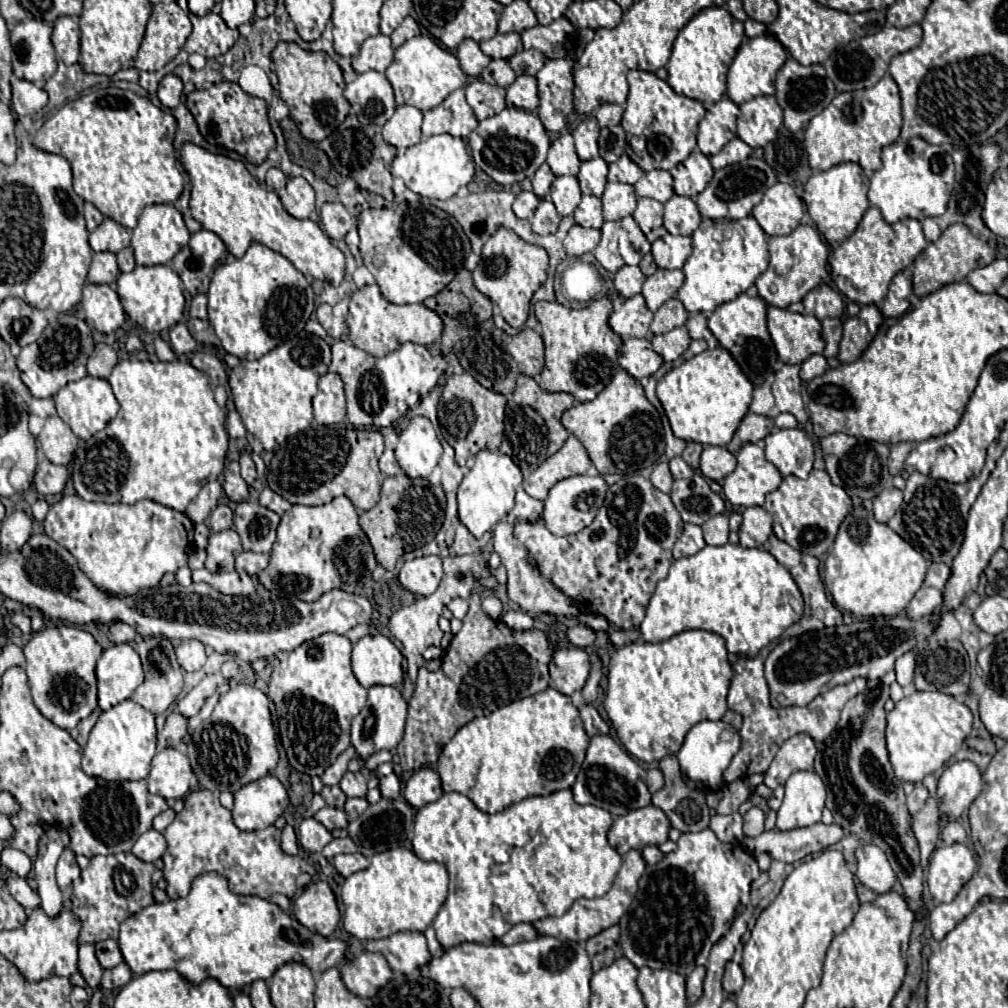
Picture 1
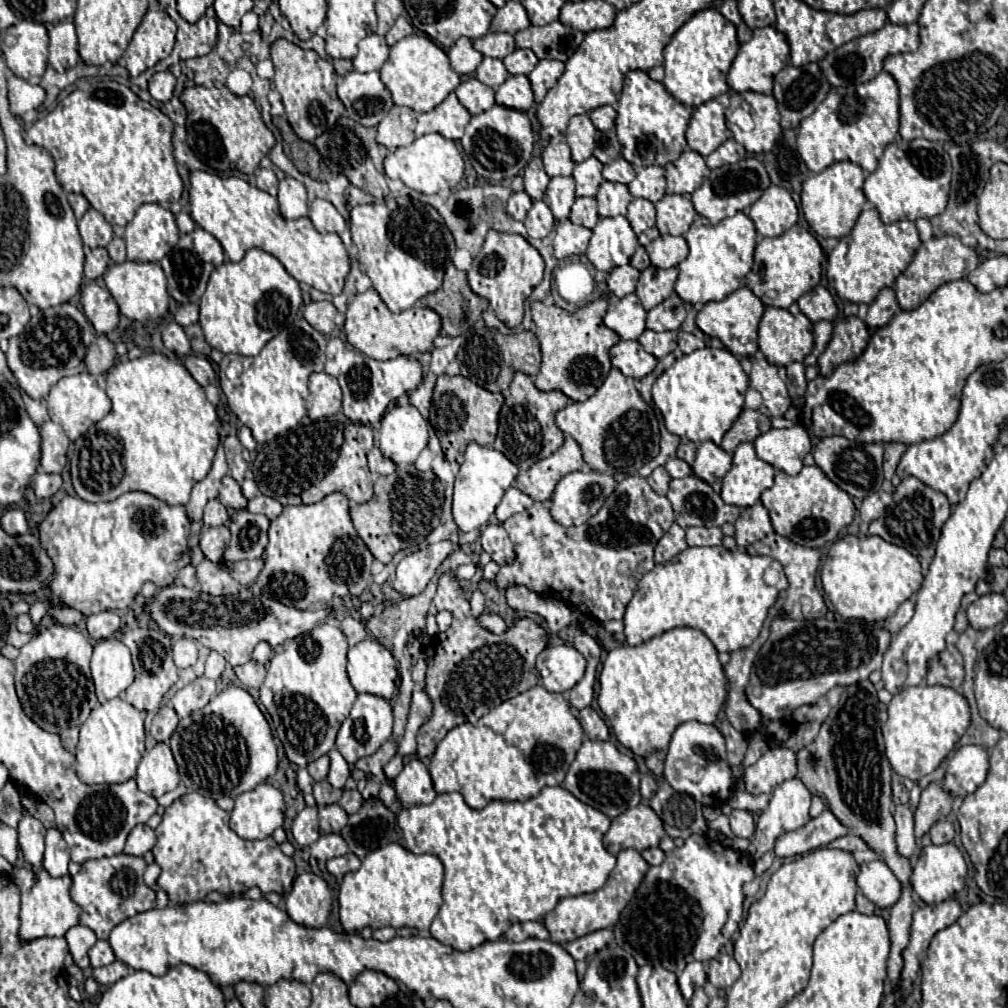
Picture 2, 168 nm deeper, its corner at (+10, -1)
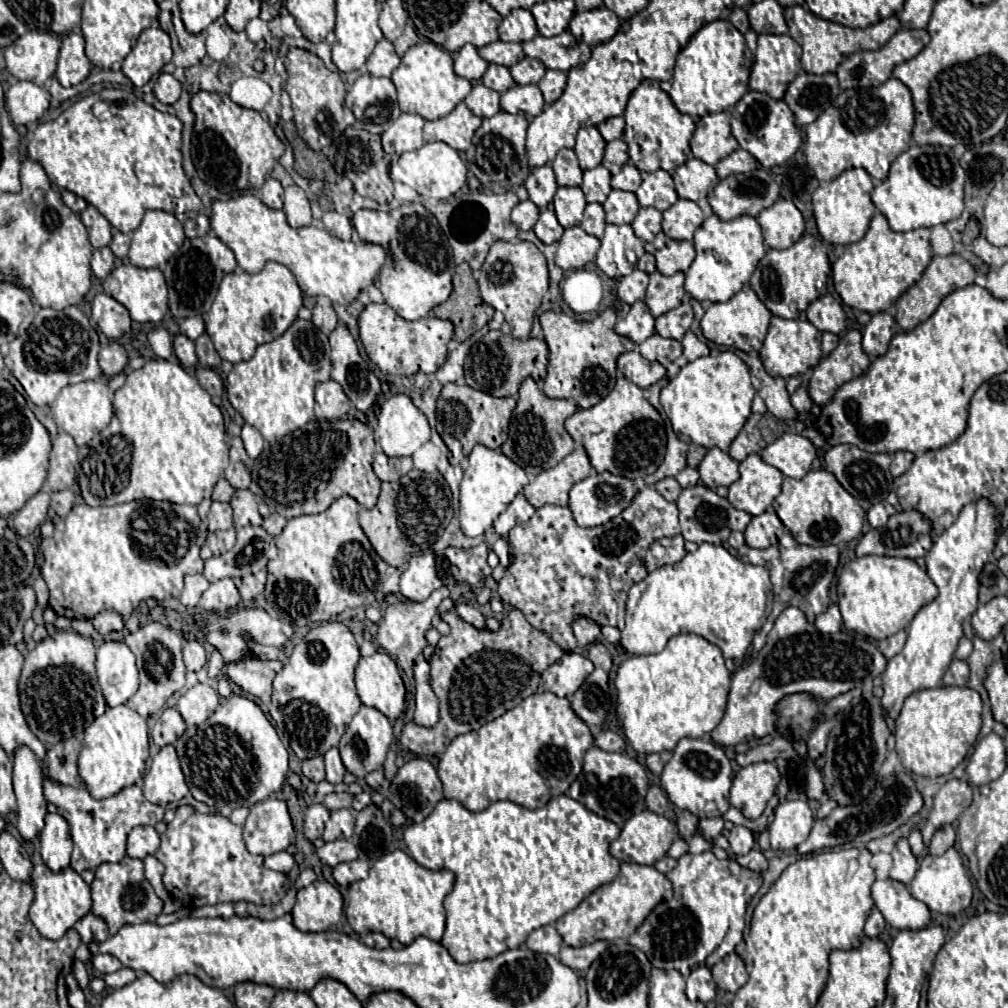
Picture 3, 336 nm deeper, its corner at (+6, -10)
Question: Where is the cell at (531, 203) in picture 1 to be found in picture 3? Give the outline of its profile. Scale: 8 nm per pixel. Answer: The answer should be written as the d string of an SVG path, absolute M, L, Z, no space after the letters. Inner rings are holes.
M520 201L514 209L512 209L512 223L520 229L520 231L530 231L534 227L538 219L538 207L532 201Z

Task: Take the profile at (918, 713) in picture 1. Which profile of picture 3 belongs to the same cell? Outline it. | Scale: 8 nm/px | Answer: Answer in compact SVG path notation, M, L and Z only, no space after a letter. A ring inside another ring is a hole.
M936 687L912 693L896 719L896 747L906 771L922 777L950 775L972 749L982 725L980 695L968 687Z

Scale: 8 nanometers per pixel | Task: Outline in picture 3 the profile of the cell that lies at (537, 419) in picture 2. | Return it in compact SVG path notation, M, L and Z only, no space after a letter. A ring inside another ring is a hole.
M526 379L520 385L518 391L518 403L516 409L512 411L512 419L510 419L510 433L508 433L508 441L500 447L500 451L504 455L508 455L508 459L512 459L516 465L524 467L524 471L528 475L538 475L544 469L554 467L556 463L560 463L572 449L574 449L574 441L572 437L566 433L564 429L564 421L578 409L578 405L574 401L566 401L566 399L550 399L546 397L534 379Z

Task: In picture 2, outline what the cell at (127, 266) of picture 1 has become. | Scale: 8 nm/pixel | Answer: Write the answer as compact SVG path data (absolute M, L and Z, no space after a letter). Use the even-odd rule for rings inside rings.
M114 236L114 238L112 238L112 242L106 246L106 250L108 250L108 254L110 254L112 262L120 264L120 262L124 262L124 260L126 260L126 244L124 244L124 238Z

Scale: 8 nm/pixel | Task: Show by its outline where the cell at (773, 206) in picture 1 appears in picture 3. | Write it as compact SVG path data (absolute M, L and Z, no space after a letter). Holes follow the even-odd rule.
M782 197L758 215L758 223L766 245L772 249L788 249L804 233L802 213L792 201Z

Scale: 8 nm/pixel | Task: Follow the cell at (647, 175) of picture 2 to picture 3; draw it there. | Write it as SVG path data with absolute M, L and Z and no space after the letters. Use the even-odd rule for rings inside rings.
M662 169L654 173L642 173L642 185L638 187L636 197L642 207L654 207L658 211L668 209L678 199L670 173Z

